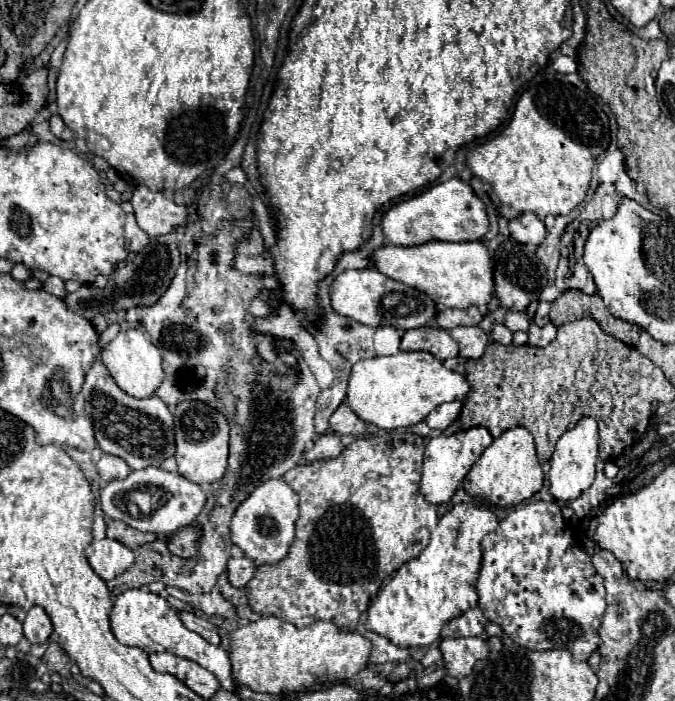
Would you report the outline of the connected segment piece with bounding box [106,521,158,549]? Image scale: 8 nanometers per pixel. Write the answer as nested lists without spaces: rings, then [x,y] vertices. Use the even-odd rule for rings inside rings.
[[[108,521],[108,533],[106,533],[110,539],[116,539],[120,543],[124,543],[128,549],[136,549],[144,543],[152,543],[156,541],[158,537],[152,535],[152,533],[142,533],[142,531],[136,531],[134,527],[128,527],[126,523],[122,521]]]

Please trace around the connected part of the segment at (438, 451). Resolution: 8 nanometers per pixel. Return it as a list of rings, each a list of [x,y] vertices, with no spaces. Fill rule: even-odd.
[[[472,427],[468,431],[460,431],[450,437],[440,435],[430,439],[424,453],[424,469],[422,469],[422,483],[420,483],[420,493],[424,495],[424,499],[428,499],[428,503],[434,505],[448,503],[456,493],[456,489],[460,487],[466,473],[472,469],[476,459],[484,453],[484,449],[490,443],[492,443],[492,435],[488,433],[486,427]]]

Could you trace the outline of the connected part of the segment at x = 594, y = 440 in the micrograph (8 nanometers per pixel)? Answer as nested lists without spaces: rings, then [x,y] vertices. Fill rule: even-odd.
[[[582,417],[574,429],[568,429],[556,443],[556,451],[550,459],[550,493],[558,501],[578,499],[596,477],[596,461],[598,461],[598,423],[590,417]]]

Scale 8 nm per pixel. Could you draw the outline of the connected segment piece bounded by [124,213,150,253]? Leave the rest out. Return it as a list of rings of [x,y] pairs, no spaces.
[[[134,213],[126,215],[126,227],[124,227],[124,229],[126,229],[126,243],[128,243],[128,249],[130,249],[130,251],[138,253],[138,251],[142,251],[142,249],[148,245],[150,237],[136,225]]]

